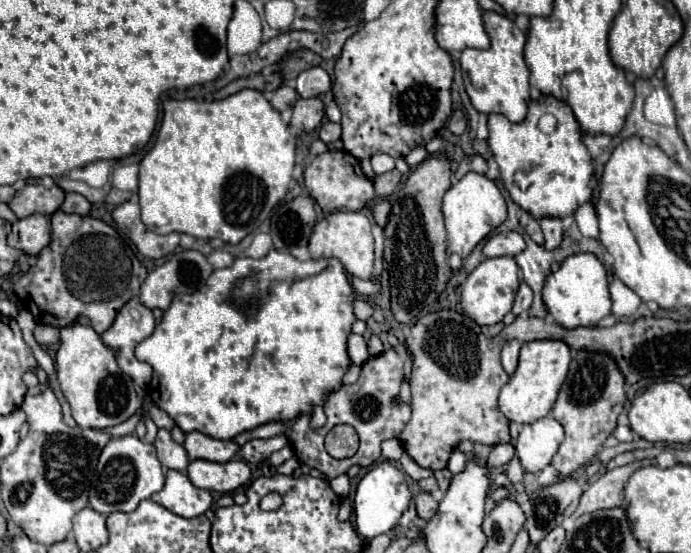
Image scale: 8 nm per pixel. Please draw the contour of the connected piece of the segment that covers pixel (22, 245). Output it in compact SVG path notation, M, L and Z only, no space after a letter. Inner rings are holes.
M33 214L13 224L13 232L7 236L7 242L13 248L23 250L25 254L37 256L49 244L49 234L51 234L51 218L43 214Z

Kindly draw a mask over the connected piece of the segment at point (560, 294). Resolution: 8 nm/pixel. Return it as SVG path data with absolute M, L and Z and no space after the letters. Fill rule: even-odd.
M579 252L573 256L567 256L555 272L551 272L545 278L543 286L543 302L555 322L559 322L565 328L577 328L577 326L595 326L601 318L611 314L611 300L607 290L607 272L603 264L597 260L595 254Z

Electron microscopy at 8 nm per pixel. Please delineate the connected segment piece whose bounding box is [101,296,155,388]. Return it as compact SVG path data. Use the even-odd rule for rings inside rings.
M133 296L133 298L119 310L119 314L117 314L115 322L111 324L111 328L101 334L103 344L107 344L107 348L111 348L111 350L115 352L115 358L117 358L119 368L121 368L127 376L131 376L133 382L135 382L137 386L141 386L141 388L147 388L147 386L149 386L149 382L151 382L151 378L153 378L153 368L151 368L147 362L137 360L137 356L135 356L135 346L137 346L143 338L147 338L153 330L155 330L155 316L153 316L153 312L151 312L147 306L143 306L137 296Z

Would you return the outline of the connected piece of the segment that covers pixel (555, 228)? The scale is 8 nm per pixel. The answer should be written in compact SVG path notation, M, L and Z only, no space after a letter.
M545 216L539 222L541 222L543 236L545 236L545 248L557 248L559 246L559 240L563 236L561 220L559 218L551 218L551 216Z

